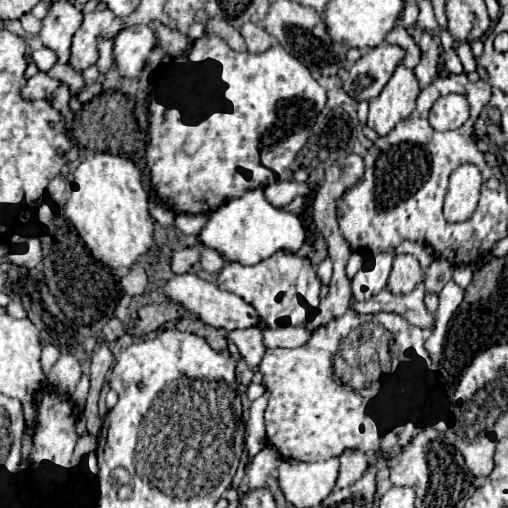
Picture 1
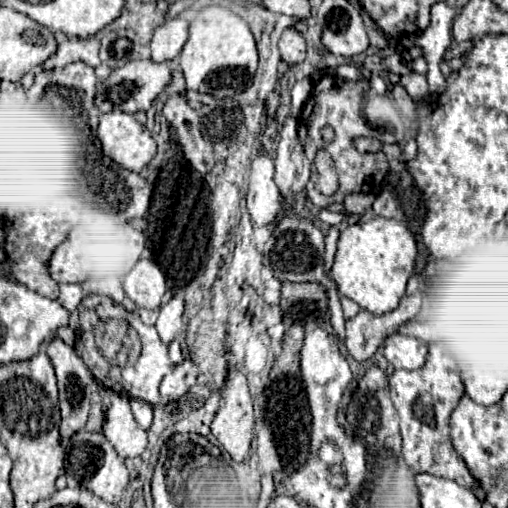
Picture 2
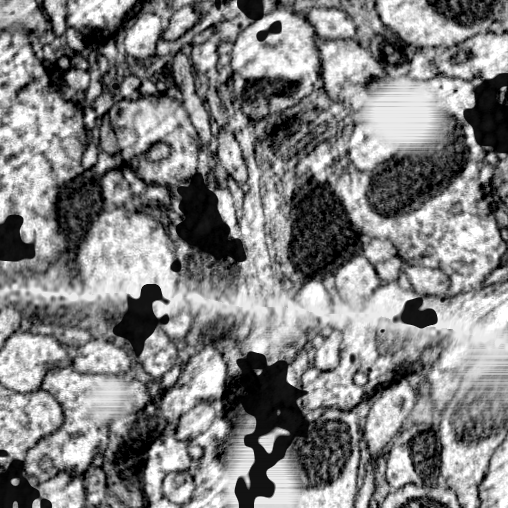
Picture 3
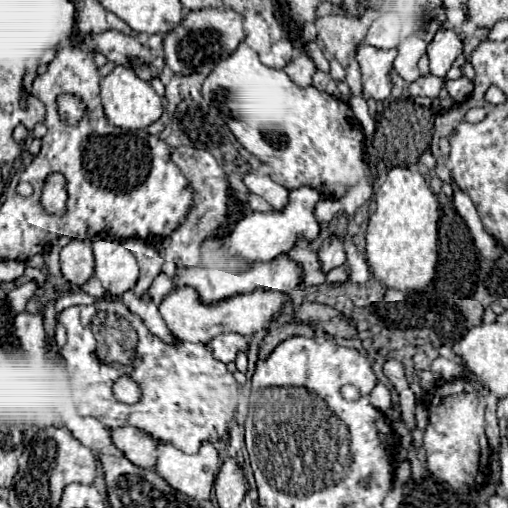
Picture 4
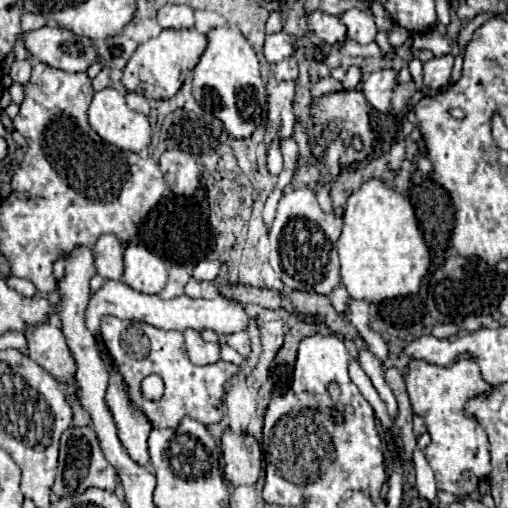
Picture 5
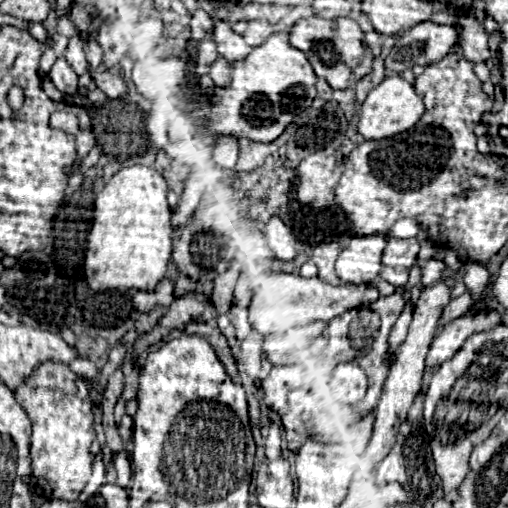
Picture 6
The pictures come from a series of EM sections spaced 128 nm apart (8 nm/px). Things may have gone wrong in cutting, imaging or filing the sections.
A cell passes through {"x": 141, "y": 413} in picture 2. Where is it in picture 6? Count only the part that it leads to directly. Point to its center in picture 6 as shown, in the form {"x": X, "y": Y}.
{"x": 322, "y": 475}

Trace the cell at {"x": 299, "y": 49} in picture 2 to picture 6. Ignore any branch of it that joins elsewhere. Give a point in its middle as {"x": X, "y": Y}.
{"x": 231, "y": 46}

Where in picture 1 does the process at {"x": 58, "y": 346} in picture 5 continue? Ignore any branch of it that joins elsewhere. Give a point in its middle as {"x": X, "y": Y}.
{"x": 438, "y": 274}

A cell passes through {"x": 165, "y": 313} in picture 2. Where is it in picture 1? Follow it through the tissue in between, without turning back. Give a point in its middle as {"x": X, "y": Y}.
{"x": 246, "y": 231}

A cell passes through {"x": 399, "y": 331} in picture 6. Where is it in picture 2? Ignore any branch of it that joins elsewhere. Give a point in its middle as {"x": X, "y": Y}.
{"x": 127, "y": 439}

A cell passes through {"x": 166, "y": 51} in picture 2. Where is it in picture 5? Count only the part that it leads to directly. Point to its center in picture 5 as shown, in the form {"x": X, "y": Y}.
{"x": 180, "y": 16}

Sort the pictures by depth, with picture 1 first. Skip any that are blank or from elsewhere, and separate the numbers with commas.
1, 4, 6, 5, 3, 2

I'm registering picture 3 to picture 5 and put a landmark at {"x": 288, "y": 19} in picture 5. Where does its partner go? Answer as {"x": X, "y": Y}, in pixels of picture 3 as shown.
{"x": 199, "y": 22}

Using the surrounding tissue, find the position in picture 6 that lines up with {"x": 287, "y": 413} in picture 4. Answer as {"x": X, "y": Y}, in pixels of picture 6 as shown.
{"x": 210, "y": 422}

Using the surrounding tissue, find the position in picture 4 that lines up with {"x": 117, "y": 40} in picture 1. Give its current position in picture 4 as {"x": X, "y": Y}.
{"x": 401, "y": 57}

